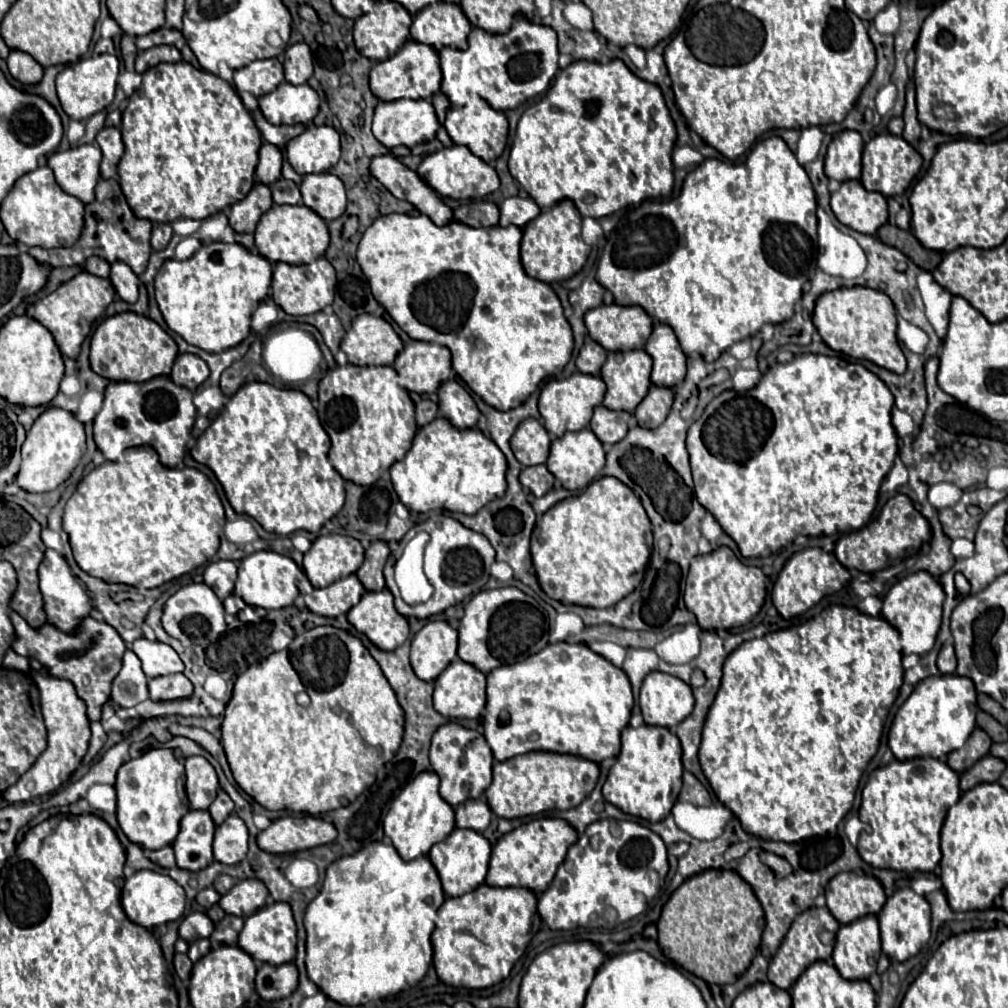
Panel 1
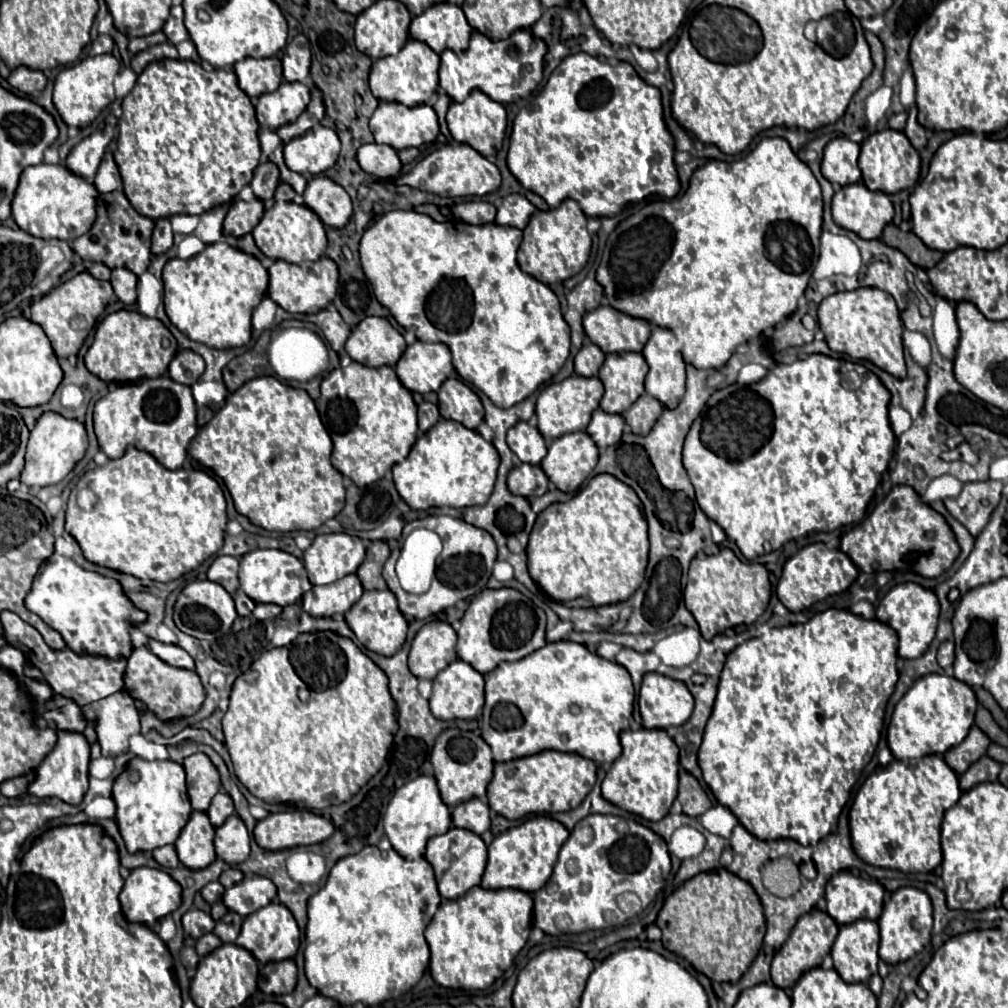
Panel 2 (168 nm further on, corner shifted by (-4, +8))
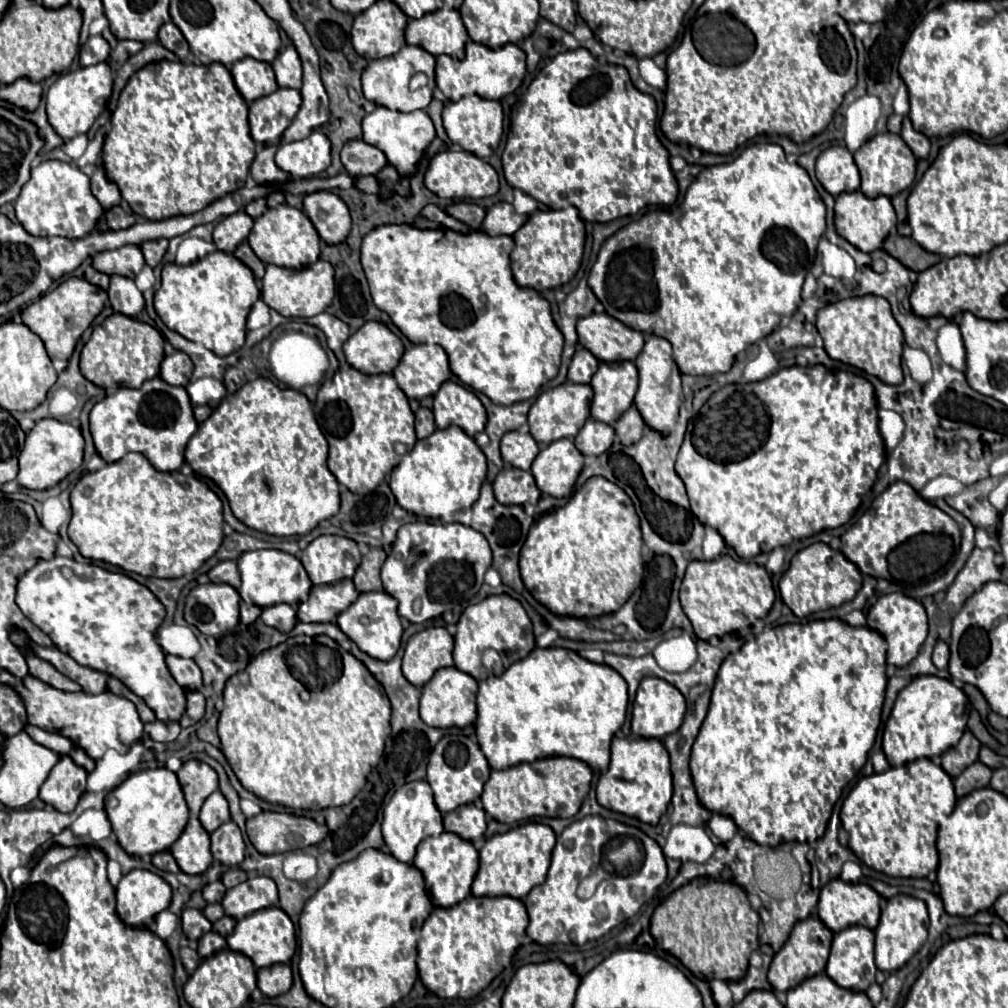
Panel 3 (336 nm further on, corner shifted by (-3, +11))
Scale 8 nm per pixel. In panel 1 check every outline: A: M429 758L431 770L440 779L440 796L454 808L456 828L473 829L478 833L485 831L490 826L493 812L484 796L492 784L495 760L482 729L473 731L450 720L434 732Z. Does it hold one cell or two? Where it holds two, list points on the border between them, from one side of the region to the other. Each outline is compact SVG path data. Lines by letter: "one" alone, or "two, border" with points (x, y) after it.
A: two, border (483, 798), (468, 798), (454, 808)

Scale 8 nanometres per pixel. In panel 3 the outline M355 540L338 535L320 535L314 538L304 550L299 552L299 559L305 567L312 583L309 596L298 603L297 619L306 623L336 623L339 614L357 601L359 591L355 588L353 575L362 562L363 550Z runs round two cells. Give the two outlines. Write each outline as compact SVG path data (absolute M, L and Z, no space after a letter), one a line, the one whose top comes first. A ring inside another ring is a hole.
M320 535L314 538L304 550L299 552L299 559L305 567L312 585L333 584L340 580L353 579L353 575L362 562L363 550L355 540L338 535Z
M352 579L312 585L309 596L298 603L297 619L306 623L336 623L339 614L357 601L359 593Z

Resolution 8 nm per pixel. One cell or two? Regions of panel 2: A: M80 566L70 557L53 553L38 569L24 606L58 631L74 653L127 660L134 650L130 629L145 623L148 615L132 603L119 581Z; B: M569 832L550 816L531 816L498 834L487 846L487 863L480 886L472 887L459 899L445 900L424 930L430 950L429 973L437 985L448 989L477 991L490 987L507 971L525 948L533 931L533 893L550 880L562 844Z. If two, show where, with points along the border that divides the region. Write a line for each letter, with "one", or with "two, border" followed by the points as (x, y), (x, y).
A: one
B: two, border (478, 886), (490, 889), (518, 888), (531, 895)

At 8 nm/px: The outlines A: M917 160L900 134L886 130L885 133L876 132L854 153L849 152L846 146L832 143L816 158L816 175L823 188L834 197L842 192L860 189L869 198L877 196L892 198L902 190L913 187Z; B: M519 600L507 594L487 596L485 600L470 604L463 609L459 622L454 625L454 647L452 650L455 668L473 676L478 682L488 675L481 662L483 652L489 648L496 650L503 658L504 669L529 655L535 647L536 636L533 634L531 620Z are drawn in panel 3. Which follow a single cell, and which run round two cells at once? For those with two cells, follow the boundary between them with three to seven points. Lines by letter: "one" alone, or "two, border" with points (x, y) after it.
A: two, border (853, 153), (852, 157), (860, 177), (860, 188)
B: one

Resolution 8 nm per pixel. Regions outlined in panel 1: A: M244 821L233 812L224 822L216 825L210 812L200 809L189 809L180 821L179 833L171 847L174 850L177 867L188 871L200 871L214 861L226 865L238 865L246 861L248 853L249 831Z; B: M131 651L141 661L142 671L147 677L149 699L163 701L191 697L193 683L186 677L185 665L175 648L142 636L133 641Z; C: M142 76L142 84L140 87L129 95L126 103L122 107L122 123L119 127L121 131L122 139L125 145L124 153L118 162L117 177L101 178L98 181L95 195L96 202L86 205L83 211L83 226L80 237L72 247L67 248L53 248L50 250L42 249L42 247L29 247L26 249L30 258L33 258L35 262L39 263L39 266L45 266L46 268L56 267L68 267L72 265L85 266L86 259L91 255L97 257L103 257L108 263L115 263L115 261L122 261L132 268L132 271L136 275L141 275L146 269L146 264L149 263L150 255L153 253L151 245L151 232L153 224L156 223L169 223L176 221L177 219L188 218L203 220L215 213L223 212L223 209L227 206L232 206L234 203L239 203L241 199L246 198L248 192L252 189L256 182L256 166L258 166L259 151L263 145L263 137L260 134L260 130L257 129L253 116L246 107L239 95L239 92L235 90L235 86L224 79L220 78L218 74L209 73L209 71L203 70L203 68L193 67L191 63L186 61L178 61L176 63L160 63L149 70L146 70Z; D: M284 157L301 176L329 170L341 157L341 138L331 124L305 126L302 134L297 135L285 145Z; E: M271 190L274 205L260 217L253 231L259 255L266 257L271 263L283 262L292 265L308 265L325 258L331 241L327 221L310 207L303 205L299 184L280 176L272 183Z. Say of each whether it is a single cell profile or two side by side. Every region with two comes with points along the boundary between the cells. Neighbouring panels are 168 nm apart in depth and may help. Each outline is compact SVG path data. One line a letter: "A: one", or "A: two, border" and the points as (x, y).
A: two, border (216, 825), (212, 837), (212, 854), (215, 860)
B: two, border (183, 672), (163, 674), (147, 680)
C: two, border (117, 176), (123, 197), (131, 210), (139, 217), (146, 218), (152, 224)
D: one
E: two, border (274, 204), (288, 204), (302, 204)

